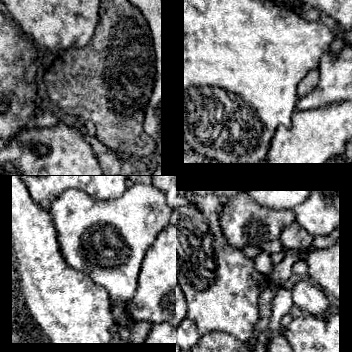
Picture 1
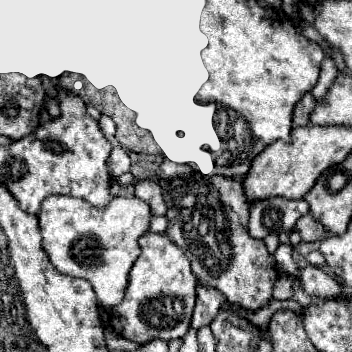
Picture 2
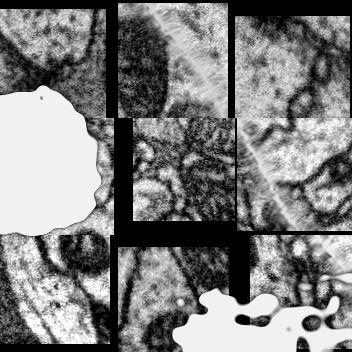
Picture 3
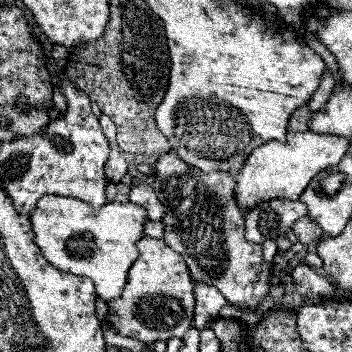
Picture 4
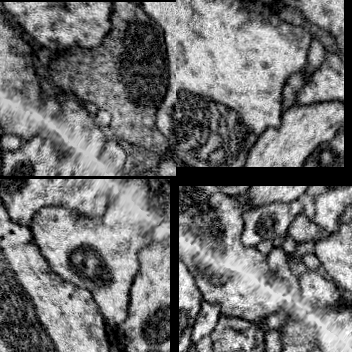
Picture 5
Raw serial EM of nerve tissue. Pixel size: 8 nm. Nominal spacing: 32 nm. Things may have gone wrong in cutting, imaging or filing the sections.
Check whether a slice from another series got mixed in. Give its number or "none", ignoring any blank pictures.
none

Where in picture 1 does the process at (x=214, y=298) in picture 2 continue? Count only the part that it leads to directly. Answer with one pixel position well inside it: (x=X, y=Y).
(x=186, y=335)

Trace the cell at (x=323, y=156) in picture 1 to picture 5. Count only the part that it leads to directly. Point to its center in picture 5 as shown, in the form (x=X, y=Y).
(x=281, y=153)

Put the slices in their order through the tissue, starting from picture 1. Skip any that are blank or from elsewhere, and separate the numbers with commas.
1, 3, 5, 2, 4

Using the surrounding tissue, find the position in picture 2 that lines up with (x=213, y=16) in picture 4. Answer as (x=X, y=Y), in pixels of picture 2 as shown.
(x=213, y=5)

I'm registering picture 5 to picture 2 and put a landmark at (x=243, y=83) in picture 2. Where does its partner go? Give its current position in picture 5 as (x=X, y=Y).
(x=228, y=77)

